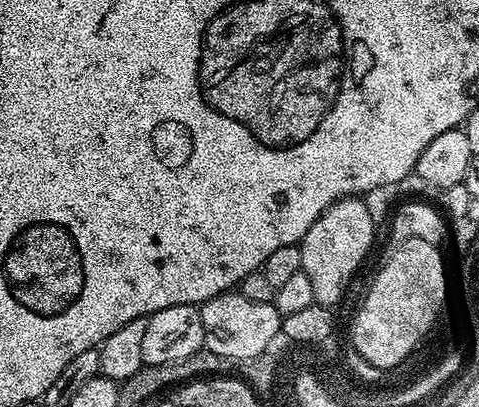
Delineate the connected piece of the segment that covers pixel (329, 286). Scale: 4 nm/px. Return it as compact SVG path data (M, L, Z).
M348 197L329 205L329 209L325 209L321 213L321 217L317 217L317 221L313 221L309 233L305 233L302 243L298 244L302 271L313 284L313 297L316 303L323 307L334 308L335 303L342 301L343 294L346 293L347 286L351 283L351 278L358 273L359 266L366 261L367 254L370 253L371 246L375 243L375 219L363 202L364 200L359 197Z

